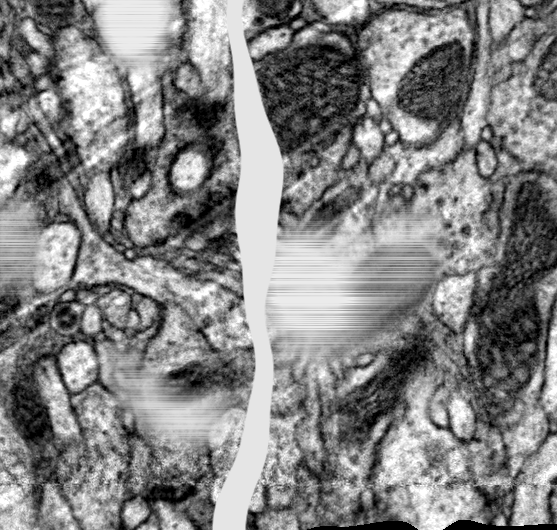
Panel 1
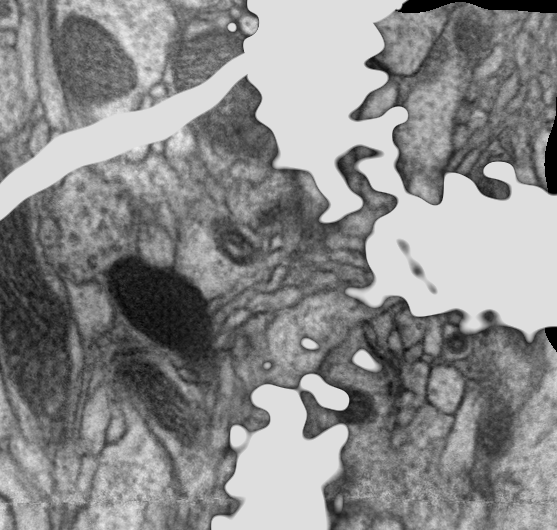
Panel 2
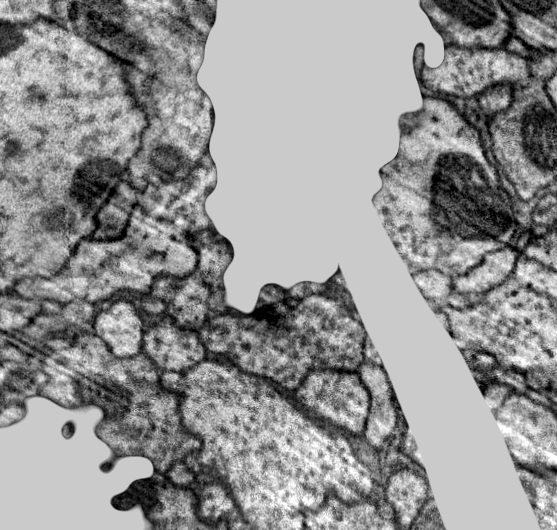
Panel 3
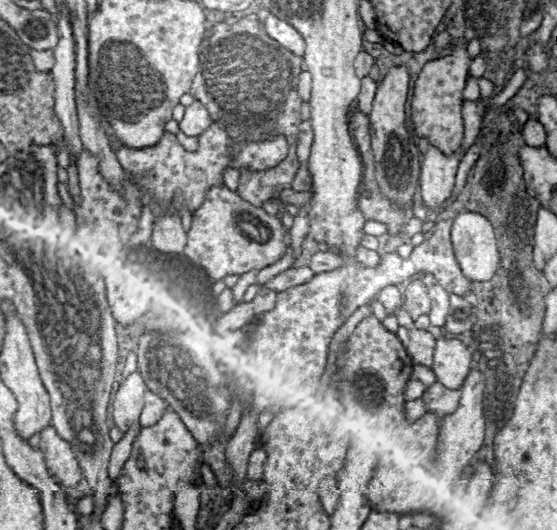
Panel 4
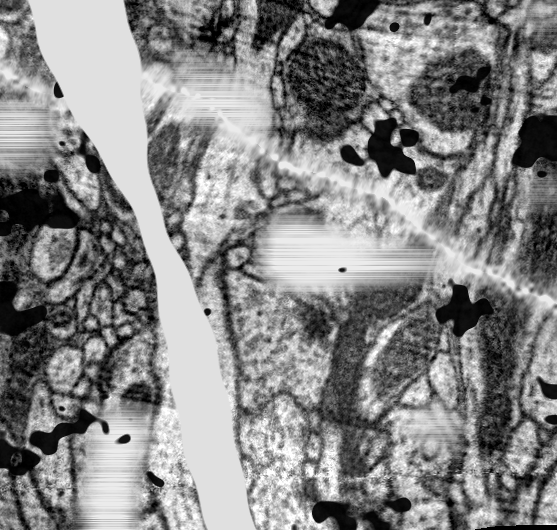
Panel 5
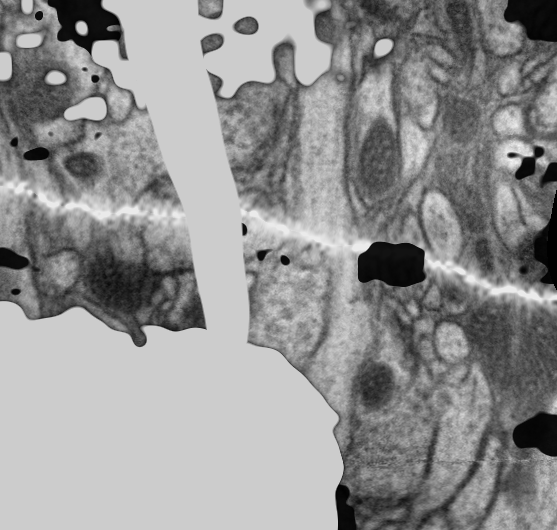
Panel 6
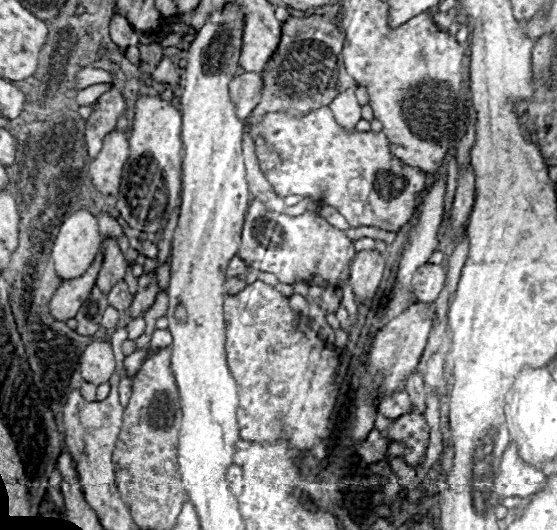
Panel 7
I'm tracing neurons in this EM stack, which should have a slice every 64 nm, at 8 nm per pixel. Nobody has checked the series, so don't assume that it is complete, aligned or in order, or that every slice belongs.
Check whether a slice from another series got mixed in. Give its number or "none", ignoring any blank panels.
3

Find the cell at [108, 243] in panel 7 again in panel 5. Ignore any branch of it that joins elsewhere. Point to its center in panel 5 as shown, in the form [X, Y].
[84, 295]

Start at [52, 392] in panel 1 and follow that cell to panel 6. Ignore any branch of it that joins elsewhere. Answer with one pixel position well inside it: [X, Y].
[465, 408]

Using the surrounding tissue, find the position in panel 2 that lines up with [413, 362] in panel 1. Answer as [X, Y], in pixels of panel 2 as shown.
[137, 376]

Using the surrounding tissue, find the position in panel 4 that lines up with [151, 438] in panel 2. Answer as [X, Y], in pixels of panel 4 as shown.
[182, 428]

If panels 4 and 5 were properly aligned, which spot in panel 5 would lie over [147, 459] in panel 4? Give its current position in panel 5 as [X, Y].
[425, 444]

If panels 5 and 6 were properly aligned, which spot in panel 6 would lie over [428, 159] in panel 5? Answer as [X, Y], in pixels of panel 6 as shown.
[79, 144]

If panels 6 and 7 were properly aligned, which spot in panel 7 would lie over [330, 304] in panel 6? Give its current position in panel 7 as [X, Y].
[220, 326]

